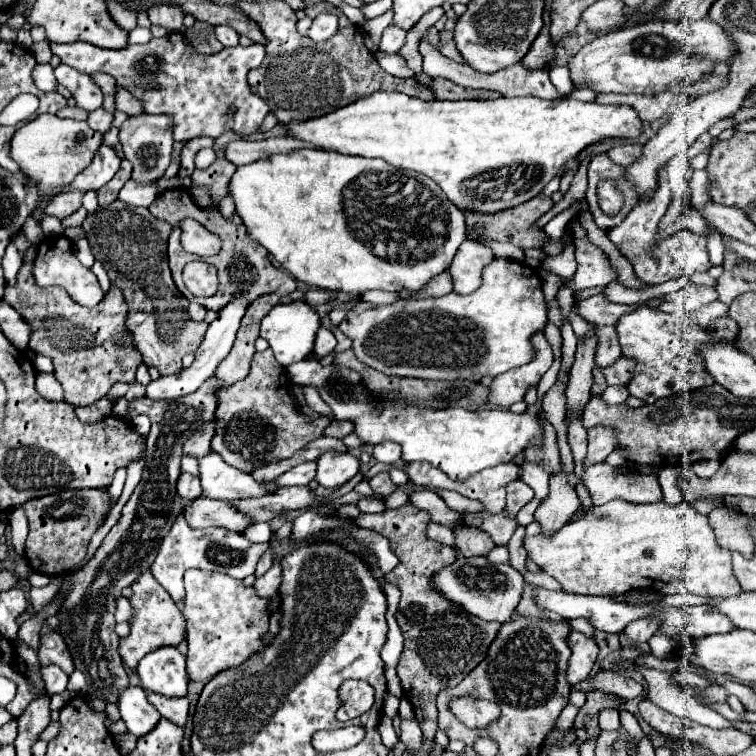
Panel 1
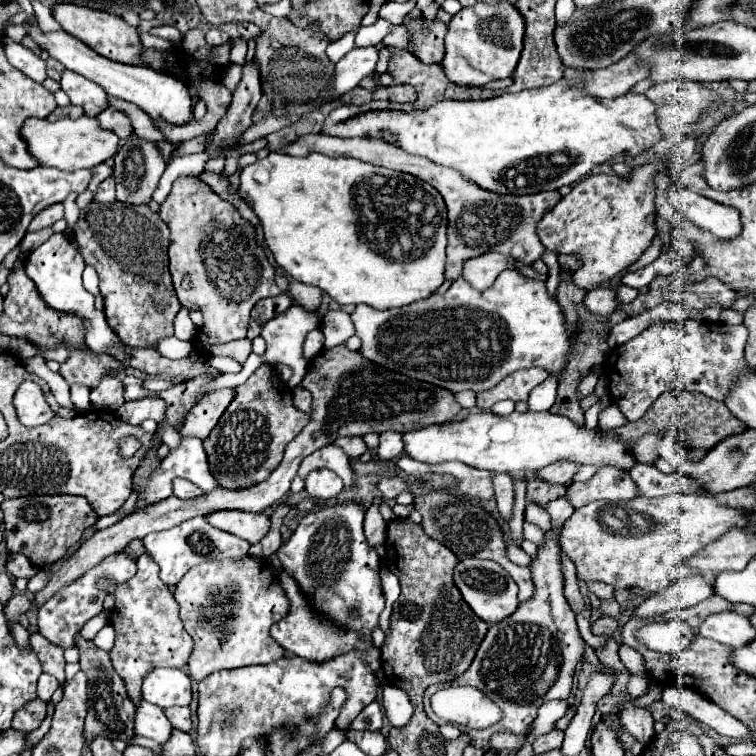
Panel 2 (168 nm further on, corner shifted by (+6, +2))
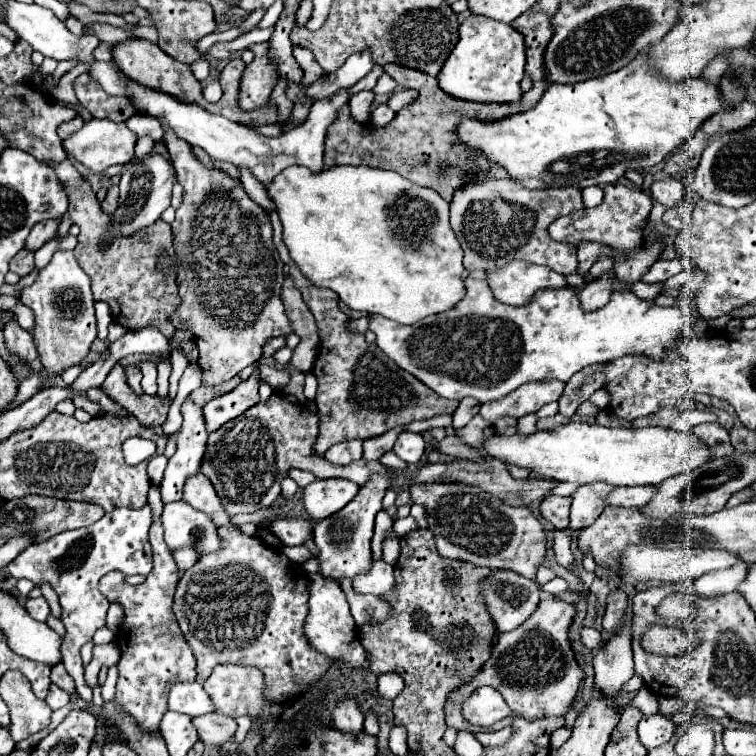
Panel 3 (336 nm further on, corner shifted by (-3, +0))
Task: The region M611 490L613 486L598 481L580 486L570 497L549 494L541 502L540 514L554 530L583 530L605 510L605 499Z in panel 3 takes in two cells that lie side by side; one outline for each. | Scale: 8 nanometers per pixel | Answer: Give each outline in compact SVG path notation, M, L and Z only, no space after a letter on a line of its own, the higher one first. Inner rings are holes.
M598 481L582 485L576 491L573 491L570 496L572 505L569 528L580 531L594 523L605 510L605 499L611 490L613 490L613 486Z
M549 494L540 505L540 514L553 527L554 530L565 530L570 525L570 508L572 505L571 497L555 496Z

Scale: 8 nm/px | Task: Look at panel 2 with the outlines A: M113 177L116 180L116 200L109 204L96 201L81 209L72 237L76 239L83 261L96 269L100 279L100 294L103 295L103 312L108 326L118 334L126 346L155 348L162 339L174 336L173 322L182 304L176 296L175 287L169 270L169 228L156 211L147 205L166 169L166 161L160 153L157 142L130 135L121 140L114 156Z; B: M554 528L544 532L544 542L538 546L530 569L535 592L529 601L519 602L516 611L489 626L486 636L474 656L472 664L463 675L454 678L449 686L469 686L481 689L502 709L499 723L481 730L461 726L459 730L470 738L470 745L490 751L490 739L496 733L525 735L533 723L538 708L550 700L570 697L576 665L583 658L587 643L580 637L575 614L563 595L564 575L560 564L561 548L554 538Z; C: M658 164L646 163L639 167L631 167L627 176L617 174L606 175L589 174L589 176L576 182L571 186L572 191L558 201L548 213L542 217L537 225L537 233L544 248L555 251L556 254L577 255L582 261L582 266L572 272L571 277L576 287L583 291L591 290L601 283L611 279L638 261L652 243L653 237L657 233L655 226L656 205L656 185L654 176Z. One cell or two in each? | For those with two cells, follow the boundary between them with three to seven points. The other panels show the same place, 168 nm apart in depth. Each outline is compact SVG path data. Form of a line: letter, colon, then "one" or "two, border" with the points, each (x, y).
A: two, border (116, 200), (120, 200), (123, 203), (146, 204)
B: one
C: one

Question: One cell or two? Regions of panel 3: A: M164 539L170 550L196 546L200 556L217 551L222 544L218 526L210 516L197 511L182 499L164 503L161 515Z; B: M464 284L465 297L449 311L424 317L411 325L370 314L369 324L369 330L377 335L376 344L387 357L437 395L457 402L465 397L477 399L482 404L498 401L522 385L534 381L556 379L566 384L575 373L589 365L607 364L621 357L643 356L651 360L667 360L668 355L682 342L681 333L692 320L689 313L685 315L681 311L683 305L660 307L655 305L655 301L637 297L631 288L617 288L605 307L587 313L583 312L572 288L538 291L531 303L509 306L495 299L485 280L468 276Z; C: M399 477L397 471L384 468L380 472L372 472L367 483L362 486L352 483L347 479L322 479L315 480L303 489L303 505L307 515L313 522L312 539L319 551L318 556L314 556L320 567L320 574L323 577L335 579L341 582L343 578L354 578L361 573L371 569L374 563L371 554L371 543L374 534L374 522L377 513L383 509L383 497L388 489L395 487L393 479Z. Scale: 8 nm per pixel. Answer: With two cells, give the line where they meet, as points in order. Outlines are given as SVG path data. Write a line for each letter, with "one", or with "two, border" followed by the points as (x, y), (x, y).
A: one
B: one
C: two, border (360, 486), (353, 498), (340, 510), (313, 523)

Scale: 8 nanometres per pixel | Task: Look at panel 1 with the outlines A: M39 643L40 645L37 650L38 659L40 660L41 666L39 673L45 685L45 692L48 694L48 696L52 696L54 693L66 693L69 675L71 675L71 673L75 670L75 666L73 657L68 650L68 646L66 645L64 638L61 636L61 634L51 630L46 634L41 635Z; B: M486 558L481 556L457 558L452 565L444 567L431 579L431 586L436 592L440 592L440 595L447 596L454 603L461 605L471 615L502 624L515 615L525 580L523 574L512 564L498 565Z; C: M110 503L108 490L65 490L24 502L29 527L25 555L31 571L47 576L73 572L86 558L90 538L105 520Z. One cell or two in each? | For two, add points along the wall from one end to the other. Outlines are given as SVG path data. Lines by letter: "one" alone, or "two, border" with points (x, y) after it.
A: two, border (41, 667), (47, 664), (56, 664), (68, 675)
B: one
C: one

